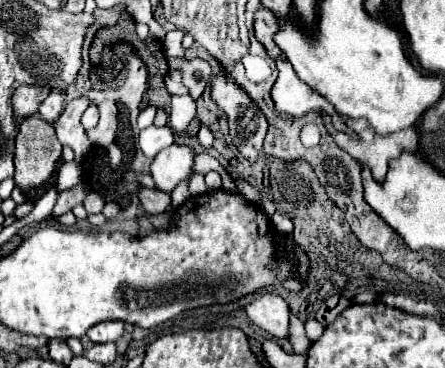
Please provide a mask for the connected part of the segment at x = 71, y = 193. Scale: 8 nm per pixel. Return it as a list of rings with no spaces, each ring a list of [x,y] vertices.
[[[77,183],[75,187],[61,191],[61,193],[59,193],[59,199],[57,199],[57,203],[55,203],[55,207],[53,207],[53,213],[51,213],[51,215],[53,215],[53,217],[59,217],[59,215],[63,215],[63,213],[71,211],[75,205],[83,203],[85,195],[87,195],[87,187],[85,187],[85,183]]]

